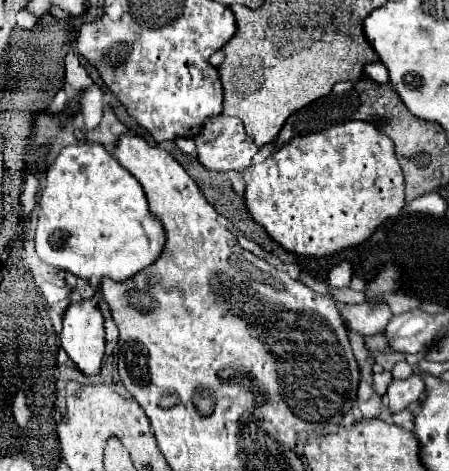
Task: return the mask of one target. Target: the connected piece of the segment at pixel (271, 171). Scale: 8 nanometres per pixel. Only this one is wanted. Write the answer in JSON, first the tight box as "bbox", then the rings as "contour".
{"bbox":[244,120,404,256],"contour":[[[350,120],[320,132],[296,136],[268,160],[252,166],[244,200],[250,216],[288,252],[300,256],[330,256],[348,246],[362,244],[388,218],[404,206],[404,174],[394,154],[394,142],[372,122]]]}

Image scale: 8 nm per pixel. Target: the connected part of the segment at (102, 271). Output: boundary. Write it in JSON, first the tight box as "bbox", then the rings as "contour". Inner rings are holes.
{"bbox":[36,142,164,282],"contour":[[[84,142],[62,148],[58,158],[46,172],[46,188],[40,196],[36,252],[46,264],[58,270],[72,272],[86,280],[96,278],[98,282],[102,282],[104,278],[110,278],[114,282],[124,282],[144,268],[152,266],[164,252],[164,244],[164,226],[148,210],[140,182],[132,174],[128,174],[128,170],[124,170],[102,144]]]}

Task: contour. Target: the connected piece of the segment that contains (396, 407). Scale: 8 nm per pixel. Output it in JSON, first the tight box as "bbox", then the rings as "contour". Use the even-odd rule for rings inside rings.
{"bbox":[386,374,424,414],"contour":[[[412,374],[406,380],[392,380],[392,384],[388,386],[388,392],[386,392],[386,396],[388,396],[388,410],[392,414],[406,410],[408,404],[416,402],[422,392],[424,392],[424,382],[416,374]]]}

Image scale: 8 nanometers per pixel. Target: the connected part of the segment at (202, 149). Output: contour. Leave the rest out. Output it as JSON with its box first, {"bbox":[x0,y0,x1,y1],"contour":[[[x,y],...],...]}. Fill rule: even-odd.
{"bbox":[194,118,258,172],"contour":[[[212,118],[204,124],[200,136],[194,138],[198,160],[216,172],[244,170],[252,164],[252,158],[258,154],[258,146],[252,142],[252,136],[246,134],[240,118]]]}

